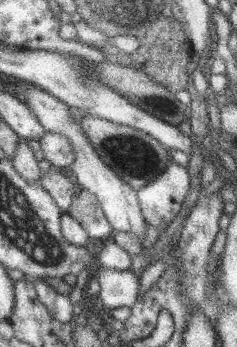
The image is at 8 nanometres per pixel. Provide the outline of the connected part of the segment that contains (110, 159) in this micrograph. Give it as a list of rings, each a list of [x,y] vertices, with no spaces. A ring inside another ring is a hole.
[[[84,115],[80,126],[94,151],[97,151],[98,157],[135,190],[152,183],[168,167],[171,160],[167,147],[134,127],[118,125],[92,115]]]

